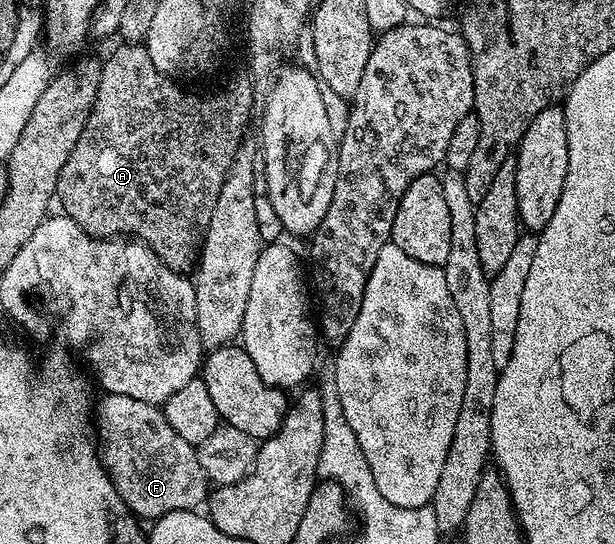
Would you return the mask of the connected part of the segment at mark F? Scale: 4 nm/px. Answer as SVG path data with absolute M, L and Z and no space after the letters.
M104 393L101 398L94 409L94 425L100 428L98 449L118 495L133 514L155 519L170 511L203 506L210 482L202 471L197 446L186 443L170 427L163 408L130 399L130 395Z

